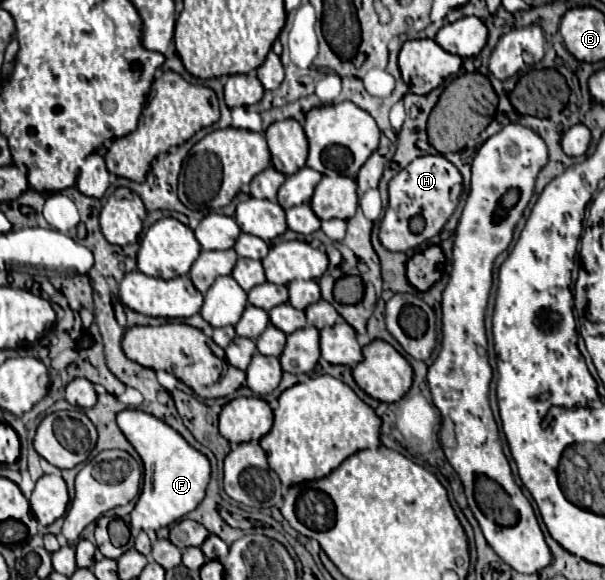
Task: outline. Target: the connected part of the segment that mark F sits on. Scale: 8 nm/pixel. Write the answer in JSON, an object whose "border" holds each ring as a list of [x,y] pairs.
{"border":[[[123,409],[117,413],[117,425],[127,441],[135,447],[145,467],[143,489],[131,511],[131,527],[135,531],[157,531],[191,513],[205,497],[205,489],[211,479],[209,459],[191,447],[181,433],[151,413],[139,409]]]}

